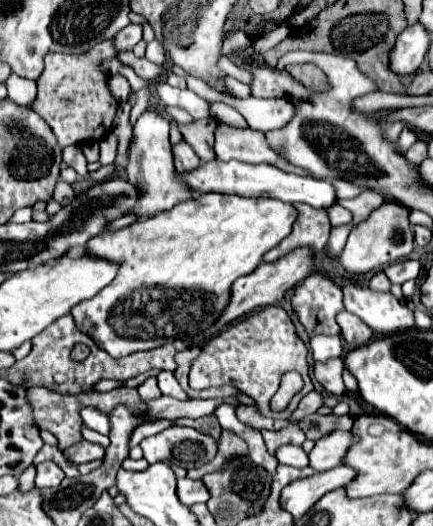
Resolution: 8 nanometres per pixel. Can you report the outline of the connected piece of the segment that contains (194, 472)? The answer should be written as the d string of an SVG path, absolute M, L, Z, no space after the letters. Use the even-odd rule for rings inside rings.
M224 431L224 433L222 433L222 449L218 449L214 461L210 461L206 467L190 469L190 471L188 471L188 477L190 477L190 479L202 479L204 473L214 473L214 471L218 471L218 469L222 467L222 463L228 461L230 455L246 455L246 453L248 453L246 443L244 443L238 435L234 435L234 433L230 433L230 431Z

